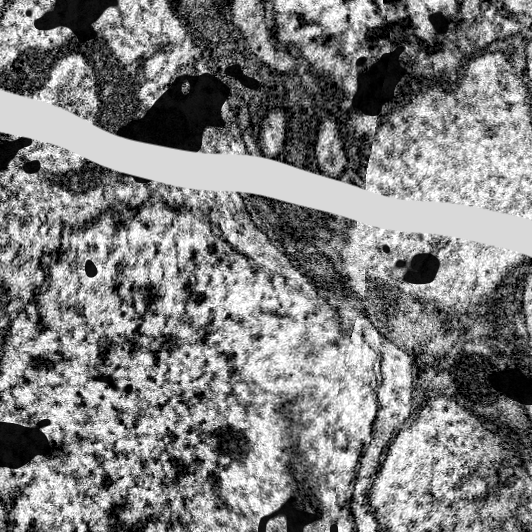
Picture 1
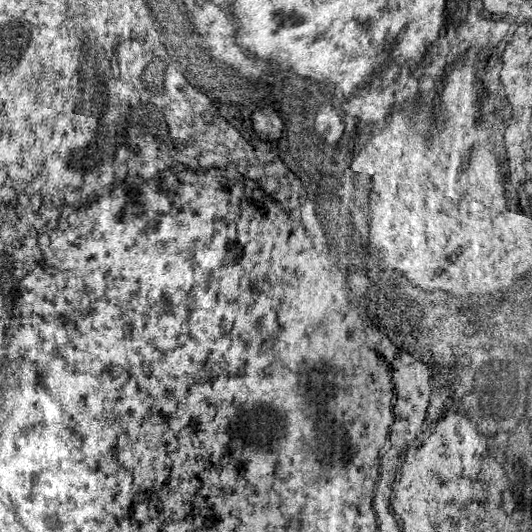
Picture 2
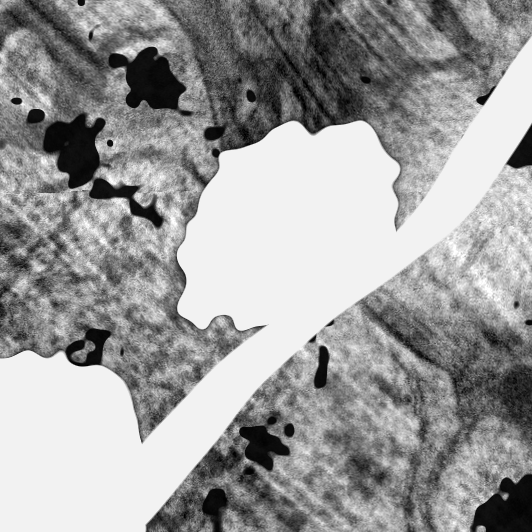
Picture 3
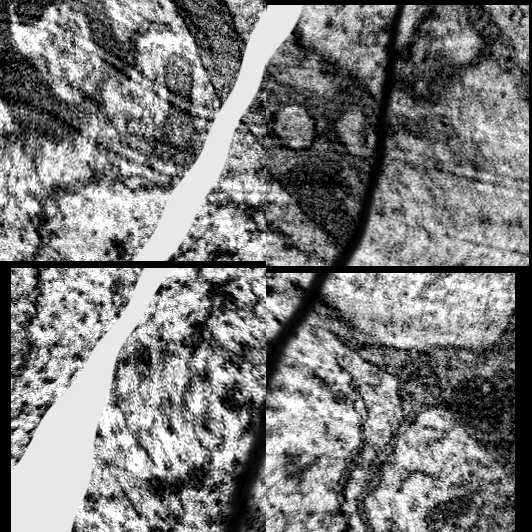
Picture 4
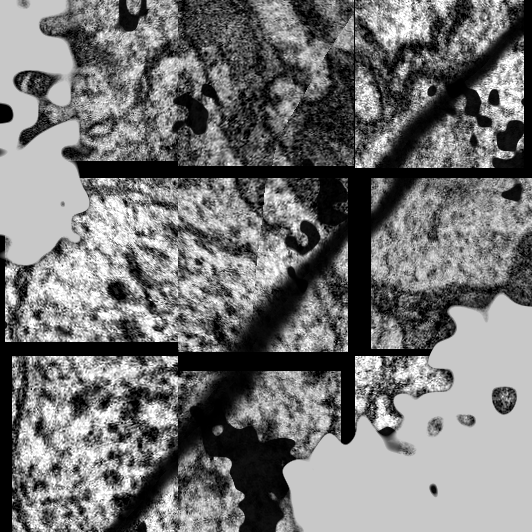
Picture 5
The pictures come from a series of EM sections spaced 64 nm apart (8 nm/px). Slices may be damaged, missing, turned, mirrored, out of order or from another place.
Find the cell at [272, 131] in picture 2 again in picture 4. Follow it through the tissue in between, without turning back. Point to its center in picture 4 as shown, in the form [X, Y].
[295, 126]

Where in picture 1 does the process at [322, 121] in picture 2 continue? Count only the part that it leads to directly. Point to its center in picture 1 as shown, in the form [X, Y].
[329, 154]

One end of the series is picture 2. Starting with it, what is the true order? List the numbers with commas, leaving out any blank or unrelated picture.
2, 1, 3, 4, 5

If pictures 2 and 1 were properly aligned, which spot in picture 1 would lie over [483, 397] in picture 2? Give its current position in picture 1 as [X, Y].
[463, 387]

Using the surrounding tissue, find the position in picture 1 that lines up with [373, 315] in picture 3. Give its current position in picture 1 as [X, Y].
[345, 332]

